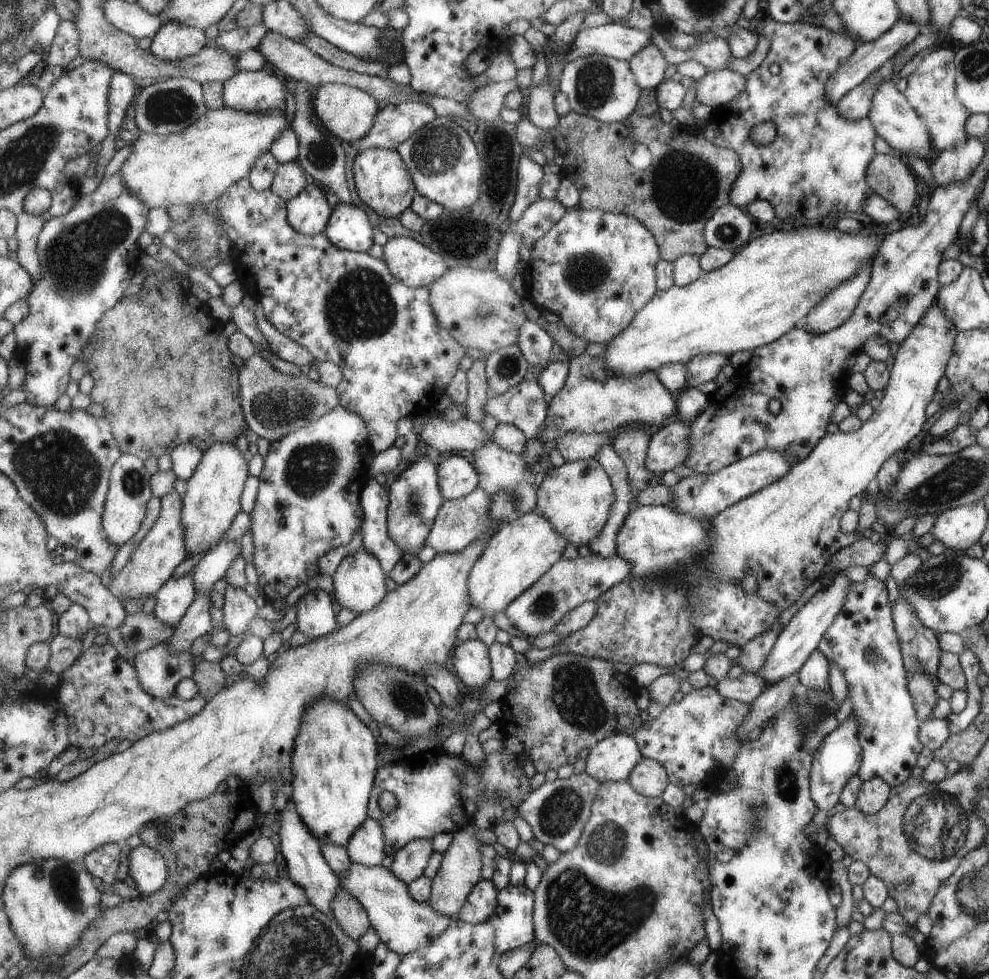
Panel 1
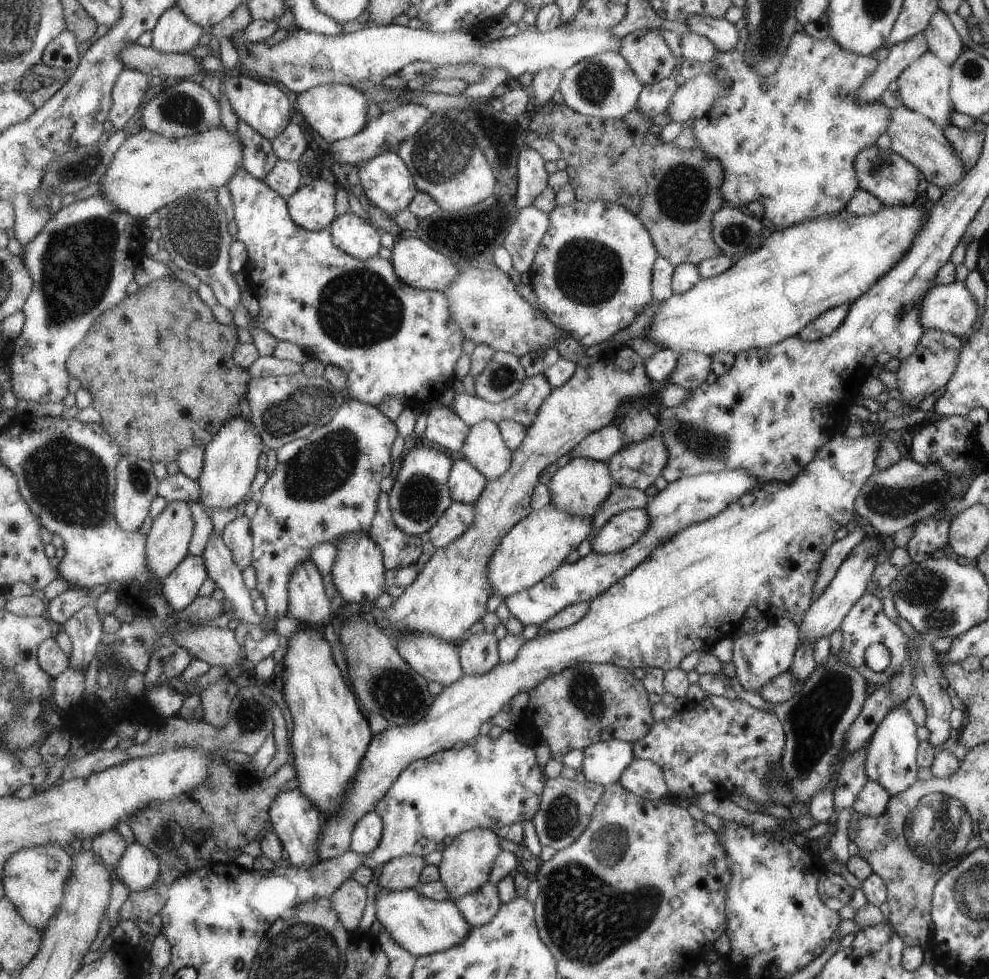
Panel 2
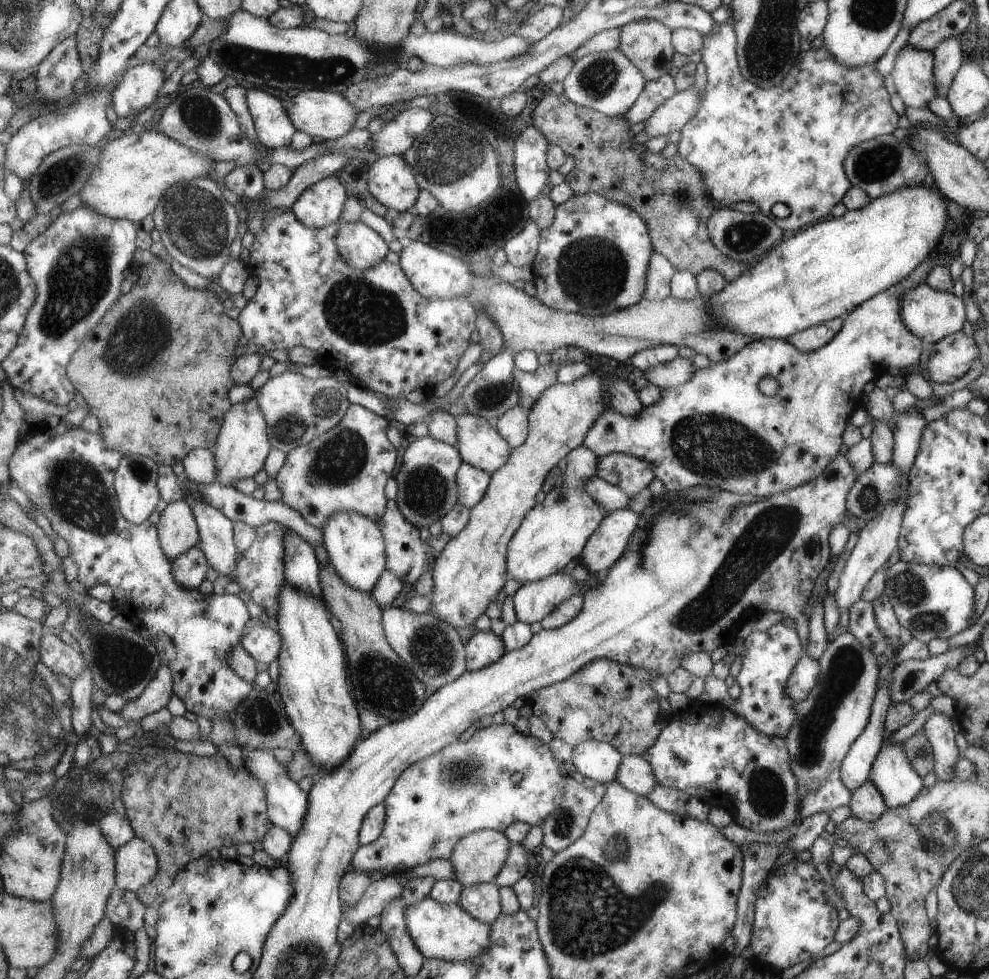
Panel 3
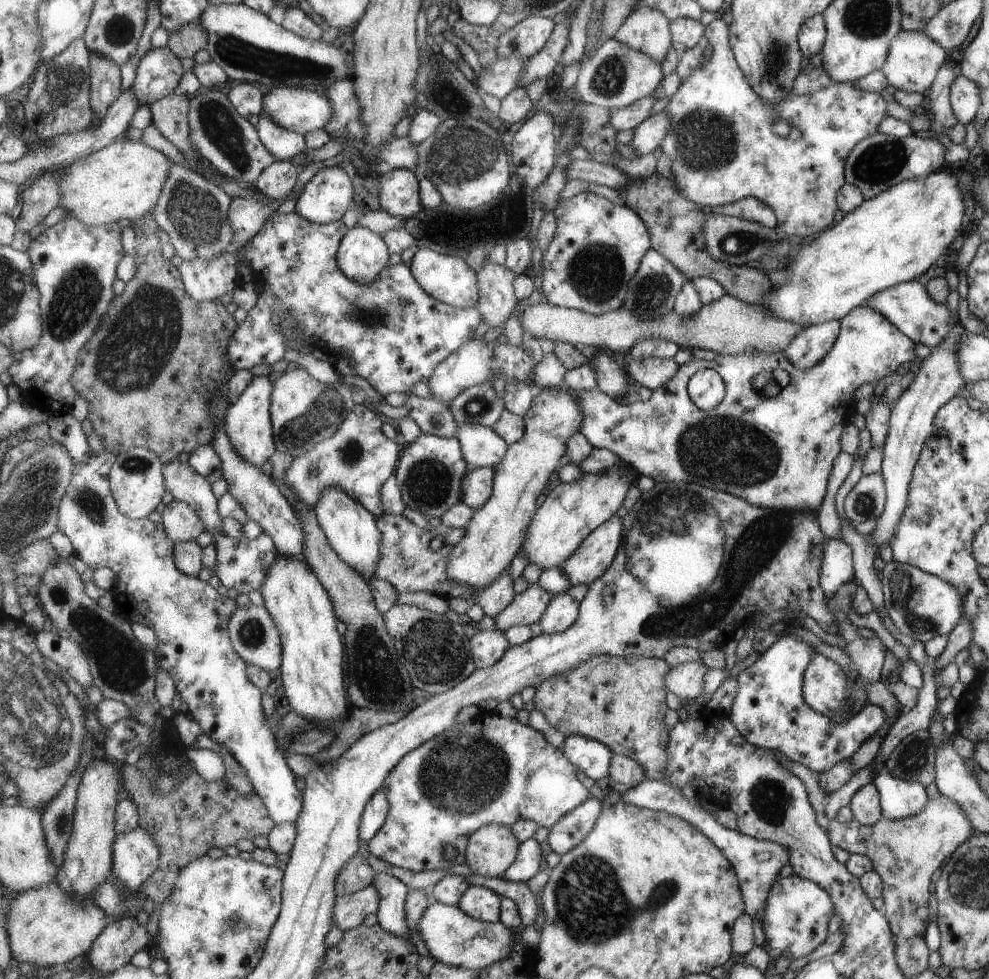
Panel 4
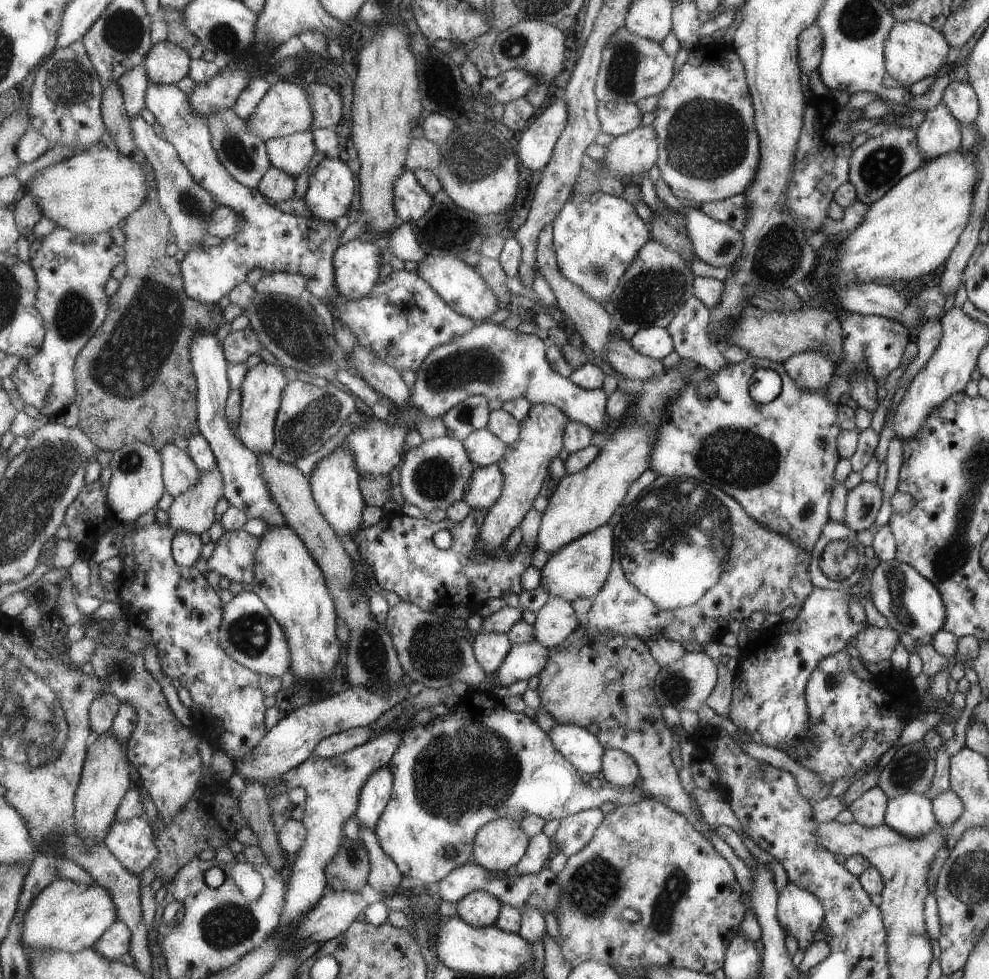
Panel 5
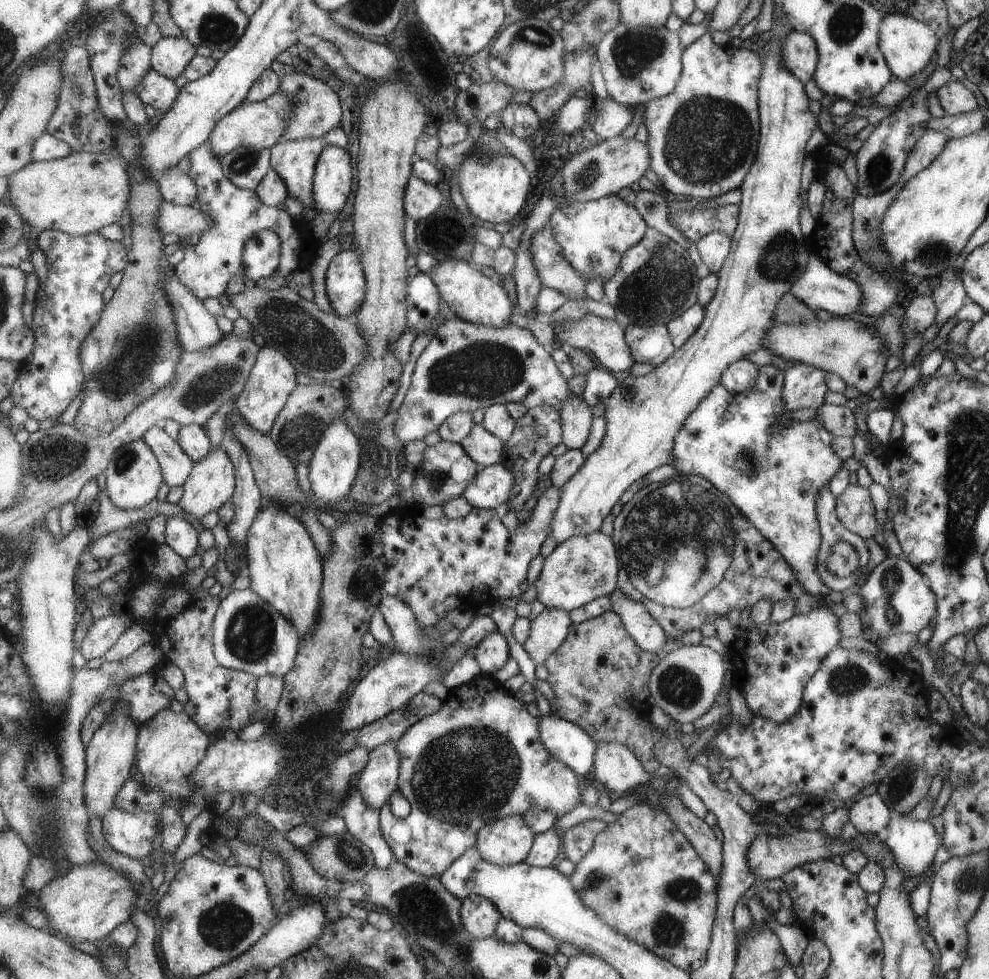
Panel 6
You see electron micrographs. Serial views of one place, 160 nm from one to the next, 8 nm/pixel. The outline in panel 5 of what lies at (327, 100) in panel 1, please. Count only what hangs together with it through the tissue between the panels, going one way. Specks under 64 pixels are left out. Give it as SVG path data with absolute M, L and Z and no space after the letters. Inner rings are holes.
M279 80L275 83L257 105L253 116L247 121L251 133L260 136L263 140L269 141L277 137L294 135L301 131L311 130L314 112L308 99L307 91L295 82Z

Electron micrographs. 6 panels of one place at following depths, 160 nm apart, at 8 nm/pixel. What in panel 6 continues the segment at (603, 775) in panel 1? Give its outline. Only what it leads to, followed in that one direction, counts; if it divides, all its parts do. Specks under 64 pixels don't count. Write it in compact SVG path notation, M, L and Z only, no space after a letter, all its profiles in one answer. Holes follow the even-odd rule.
M549 714L540 718L540 733L542 741L549 752L570 766L582 779L588 772L593 772L595 764L595 753L598 742L582 726L573 721L562 719L557 715Z

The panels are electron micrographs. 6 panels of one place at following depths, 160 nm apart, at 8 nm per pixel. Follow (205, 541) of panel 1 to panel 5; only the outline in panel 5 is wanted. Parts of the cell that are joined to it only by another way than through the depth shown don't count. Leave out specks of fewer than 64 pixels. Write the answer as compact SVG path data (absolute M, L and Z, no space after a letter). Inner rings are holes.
M259 361L248 369L242 382L242 419L239 425L238 437L249 449L260 454L273 452L276 445L276 422L282 405L284 390L289 384L285 378L285 370L278 362L267 364Z

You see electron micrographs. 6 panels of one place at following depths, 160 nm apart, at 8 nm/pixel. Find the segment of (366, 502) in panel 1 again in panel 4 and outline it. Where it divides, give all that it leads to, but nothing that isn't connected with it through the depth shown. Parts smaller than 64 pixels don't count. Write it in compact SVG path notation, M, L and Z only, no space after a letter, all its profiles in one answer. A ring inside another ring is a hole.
M383 513L377 519L377 526L383 533L381 558L377 565L376 576L388 580L400 593L416 593L425 591L447 598L464 597L469 601L476 590L469 585L459 585L447 576L449 556L454 546L467 534L467 527L450 527L441 523L436 527L419 528L403 515ZM443 535L447 544L441 550L434 551L431 543L435 536Z

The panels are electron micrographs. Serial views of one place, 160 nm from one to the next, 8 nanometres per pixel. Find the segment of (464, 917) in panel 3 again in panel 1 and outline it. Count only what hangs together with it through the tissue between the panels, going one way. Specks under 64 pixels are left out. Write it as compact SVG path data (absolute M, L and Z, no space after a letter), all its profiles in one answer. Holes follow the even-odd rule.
M351 861L349 868L338 876L340 890L347 890L363 904L381 941L398 954L410 954L423 946L429 946L455 921L449 916L435 912L428 902L417 902L409 892L408 885L383 866L369 867Z

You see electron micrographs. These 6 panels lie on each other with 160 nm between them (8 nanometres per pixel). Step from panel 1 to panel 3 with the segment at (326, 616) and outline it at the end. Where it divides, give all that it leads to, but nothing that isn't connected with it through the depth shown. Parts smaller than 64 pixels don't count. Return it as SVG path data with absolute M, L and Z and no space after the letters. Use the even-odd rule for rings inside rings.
M291 530L286 534L284 540L286 548L286 582L306 593L324 598L323 587L320 583L322 564L317 560L313 545L307 542L300 534Z

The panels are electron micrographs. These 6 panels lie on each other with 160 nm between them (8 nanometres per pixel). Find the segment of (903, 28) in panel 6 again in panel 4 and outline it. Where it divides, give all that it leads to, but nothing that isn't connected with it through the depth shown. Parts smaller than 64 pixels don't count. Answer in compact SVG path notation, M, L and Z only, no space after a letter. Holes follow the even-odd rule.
M904 31L891 37L887 49L887 56L880 68L889 85L903 92L917 92L922 94L931 88L940 66L947 58L947 52L937 41L934 41L925 31Z

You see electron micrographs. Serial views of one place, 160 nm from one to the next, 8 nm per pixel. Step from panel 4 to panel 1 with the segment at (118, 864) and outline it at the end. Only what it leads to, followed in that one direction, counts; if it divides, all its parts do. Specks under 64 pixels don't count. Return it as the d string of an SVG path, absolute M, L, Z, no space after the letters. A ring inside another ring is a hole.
M141 844L130 851L127 861L129 873L140 894L153 894L167 882L168 862L159 851Z

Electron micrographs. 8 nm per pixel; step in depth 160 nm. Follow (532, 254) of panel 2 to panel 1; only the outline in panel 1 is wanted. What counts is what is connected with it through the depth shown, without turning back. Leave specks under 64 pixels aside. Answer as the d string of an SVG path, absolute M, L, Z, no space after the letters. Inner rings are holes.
M540 198L525 210L521 220L512 222L509 231L523 234L521 246L521 259L525 263L531 260L531 250L557 222L567 214L568 210L558 199Z

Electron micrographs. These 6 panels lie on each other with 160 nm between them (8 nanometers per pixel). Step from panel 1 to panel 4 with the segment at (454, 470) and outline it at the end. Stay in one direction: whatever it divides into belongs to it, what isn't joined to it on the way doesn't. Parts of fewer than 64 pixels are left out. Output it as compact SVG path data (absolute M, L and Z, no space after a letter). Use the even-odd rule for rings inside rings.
M479 467L465 473L463 498L470 507L478 510L492 497L495 485L496 467Z

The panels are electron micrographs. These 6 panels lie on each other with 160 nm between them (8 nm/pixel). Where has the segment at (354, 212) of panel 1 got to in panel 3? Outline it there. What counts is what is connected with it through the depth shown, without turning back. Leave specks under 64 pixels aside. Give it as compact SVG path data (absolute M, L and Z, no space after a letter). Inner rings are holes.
M359 220L356 223L341 223L340 234L336 238L340 253L353 268L367 271L389 254L389 243L373 226Z

